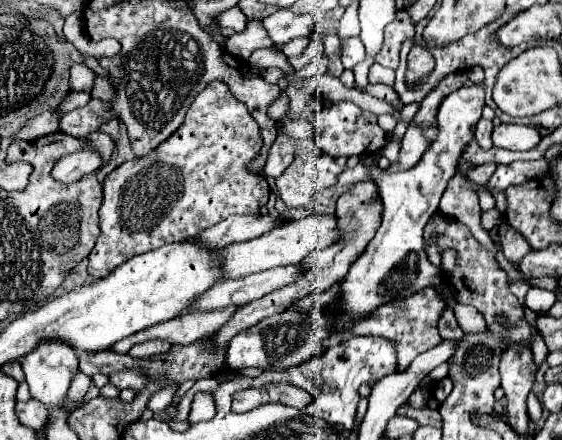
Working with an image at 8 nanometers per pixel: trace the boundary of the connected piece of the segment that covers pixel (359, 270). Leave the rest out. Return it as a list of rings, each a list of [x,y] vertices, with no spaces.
[[[485,82],[473,84],[469,88],[463,86],[459,92],[451,92],[447,98],[443,98],[443,102],[439,104],[439,110],[437,110],[439,136],[437,136],[435,144],[431,144],[431,148],[423,154],[419,164],[415,168],[411,168],[409,172],[385,174],[385,172],[381,172],[377,168],[377,164],[375,164],[375,160],[371,156],[365,158],[365,164],[371,166],[373,180],[379,184],[379,196],[383,200],[383,222],[381,222],[379,230],[375,232],[373,240],[367,244],[365,252],[351,264],[347,276],[341,280],[339,296],[335,296],[335,302],[331,304],[331,308],[325,308],[323,312],[319,312],[319,316],[307,316],[303,312],[297,312],[297,310],[289,308],[287,312],[265,318],[259,324],[255,324],[253,328],[233,336],[231,342],[229,342],[229,348],[227,348],[227,364],[231,368],[287,370],[291,366],[299,366],[299,364],[311,360],[313,356],[323,354],[325,352],[325,340],[329,340],[331,334],[341,332],[343,328],[355,324],[355,320],[363,320],[363,316],[371,316],[371,312],[375,312],[375,308],[381,308],[383,304],[389,304],[391,300],[399,300],[399,296],[413,296],[415,292],[419,292],[419,290],[423,290],[427,286],[439,286],[443,282],[441,270],[435,268],[425,256],[423,230],[425,230],[427,220],[431,220],[431,216],[437,214],[439,198],[441,198],[449,178],[457,172],[457,164],[461,160],[463,148],[467,146],[467,142],[475,134],[475,124],[481,118],[483,104],[485,104]]]

